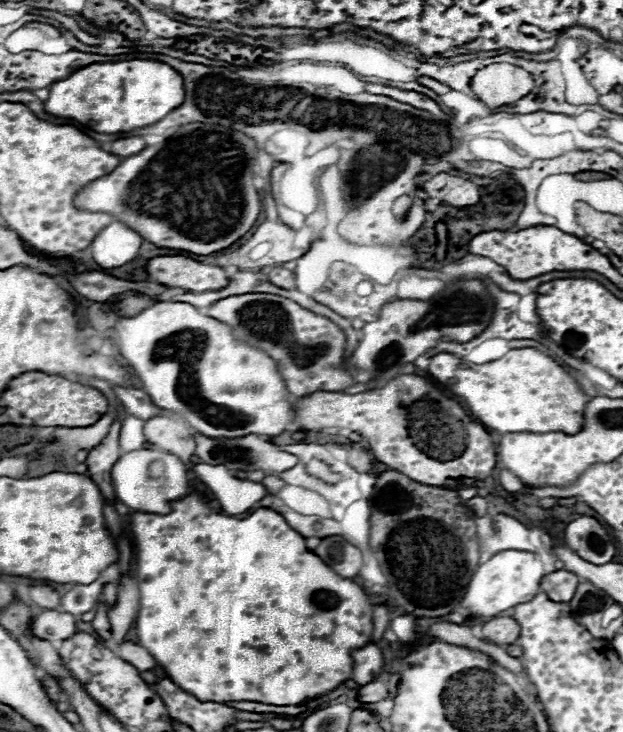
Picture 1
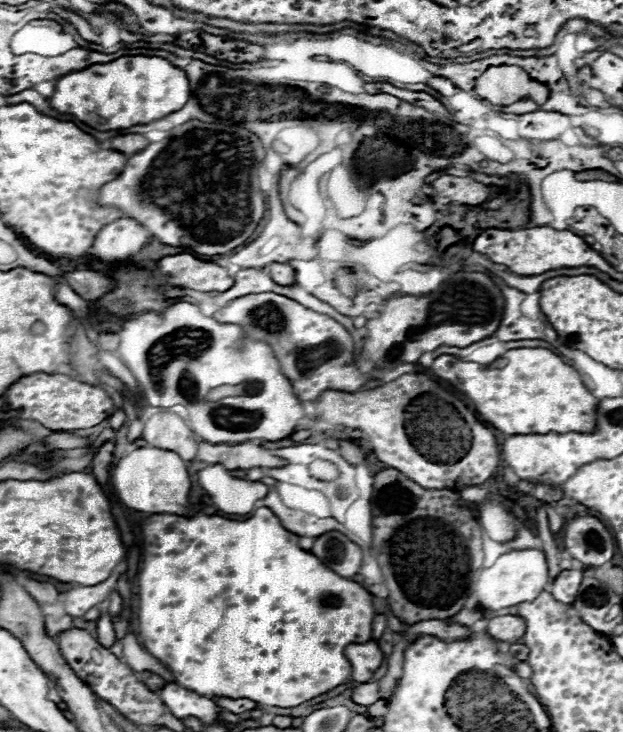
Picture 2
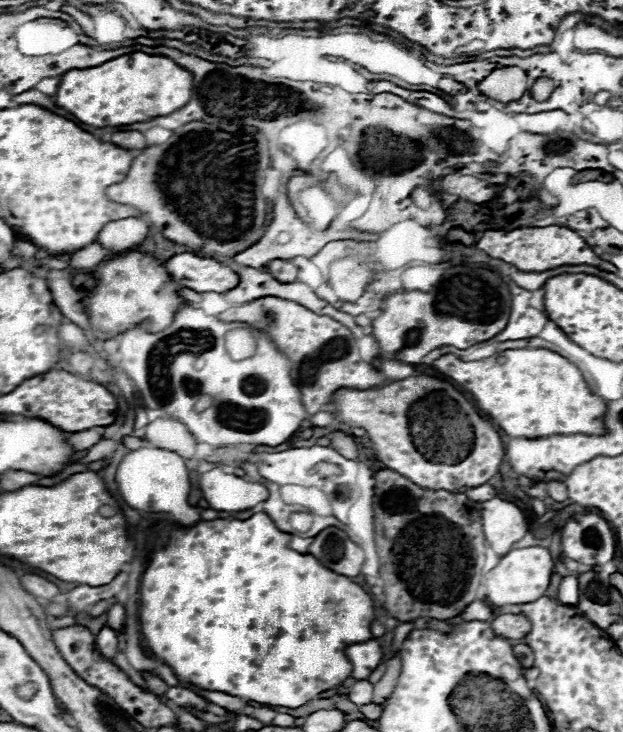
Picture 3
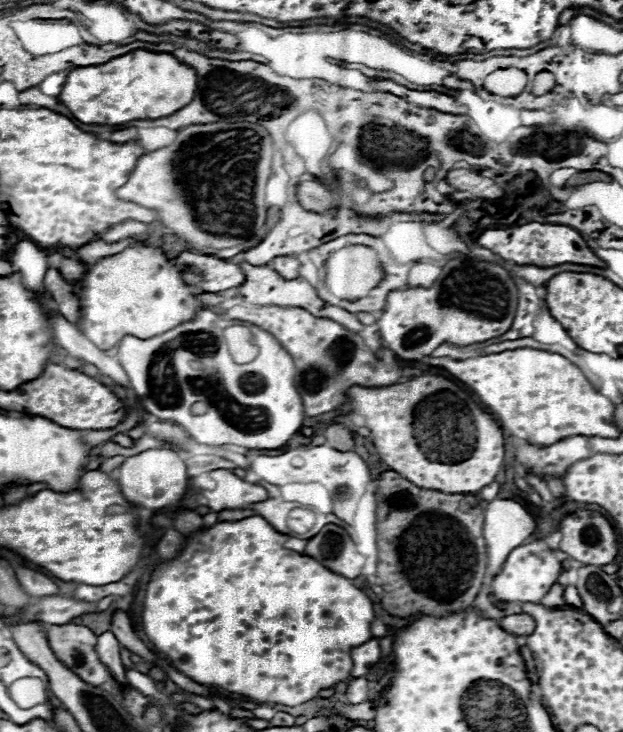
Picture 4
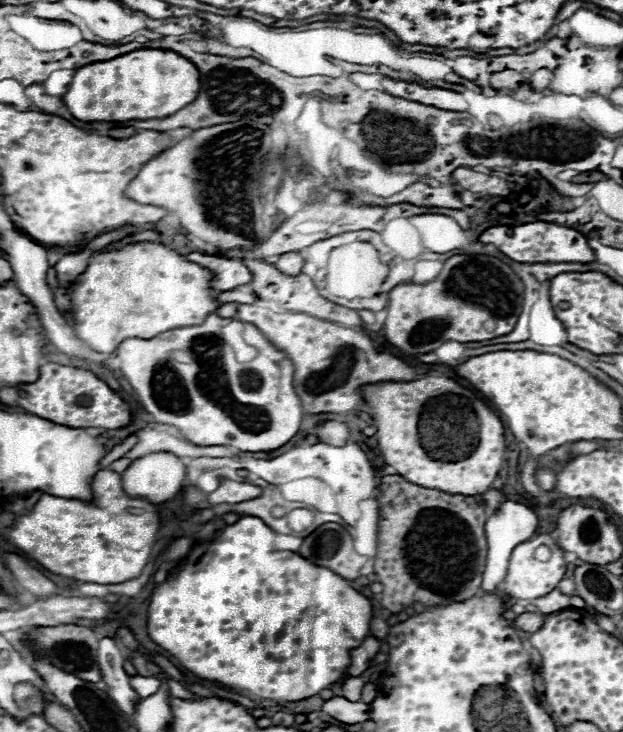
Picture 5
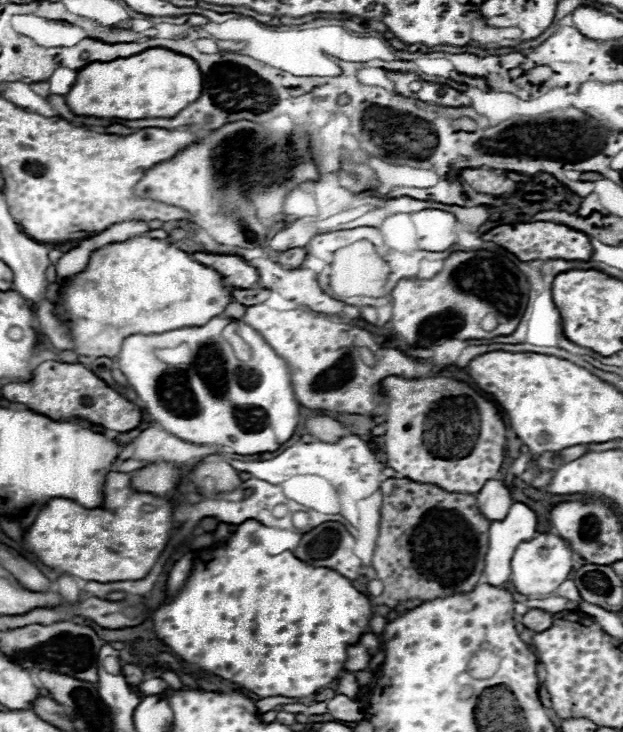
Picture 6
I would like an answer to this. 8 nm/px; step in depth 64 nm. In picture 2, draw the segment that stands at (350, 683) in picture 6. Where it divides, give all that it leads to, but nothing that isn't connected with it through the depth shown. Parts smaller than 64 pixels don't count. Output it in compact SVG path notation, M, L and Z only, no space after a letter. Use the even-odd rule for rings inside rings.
M364 682L364 684L358 684L358 686L354 688L354 692L352 692L352 700L354 700L356 704L370 706L370 704L374 704L374 702L380 698L378 690L380 690L378 682Z

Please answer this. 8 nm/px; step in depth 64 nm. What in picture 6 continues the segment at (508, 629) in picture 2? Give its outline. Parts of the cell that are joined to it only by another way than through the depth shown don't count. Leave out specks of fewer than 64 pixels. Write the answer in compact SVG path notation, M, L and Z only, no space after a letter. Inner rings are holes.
M530 610L522 616L522 624L528 630L534 630L534 632L542 632L542 630L550 628L552 620L554 620L554 614L548 614L548 612L542 612L542 610Z

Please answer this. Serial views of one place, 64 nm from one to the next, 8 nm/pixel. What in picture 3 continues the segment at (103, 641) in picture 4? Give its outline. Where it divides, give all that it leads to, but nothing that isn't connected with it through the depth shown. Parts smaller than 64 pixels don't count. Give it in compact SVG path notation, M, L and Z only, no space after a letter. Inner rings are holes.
M106 624L98 634L96 634L96 648L108 656L108 658L114 658L114 652L118 650L118 638L116 638L116 632Z

